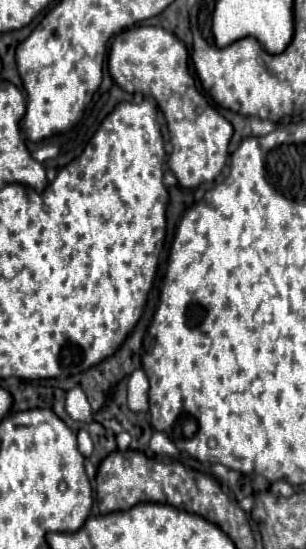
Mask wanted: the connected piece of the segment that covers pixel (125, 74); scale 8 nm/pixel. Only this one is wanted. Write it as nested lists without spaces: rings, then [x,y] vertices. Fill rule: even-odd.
[[[135,26],[135,28],[127,28],[121,34],[115,36],[111,50],[109,50],[109,60],[107,60],[107,68],[109,74],[113,76],[113,80],[129,94],[141,92],[145,96],[153,96],[167,120],[167,128],[169,128],[169,140],[171,140],[171,154],[169,154],[169,168],[171,172],[177,176],[179,184],[183,188],[197,188],[203,182],[215,182],[215,178],[221,174],[225,162],[227,162],[227,146],[233,134],[233,126],[213,108],[209,106],[209,102],[205,100],[203,94],[199,94],[199,90],[195,88],[195,82],[189,74],[187,68],[187,48],[185,44],[171,32],[159,28],[159,26]]]

